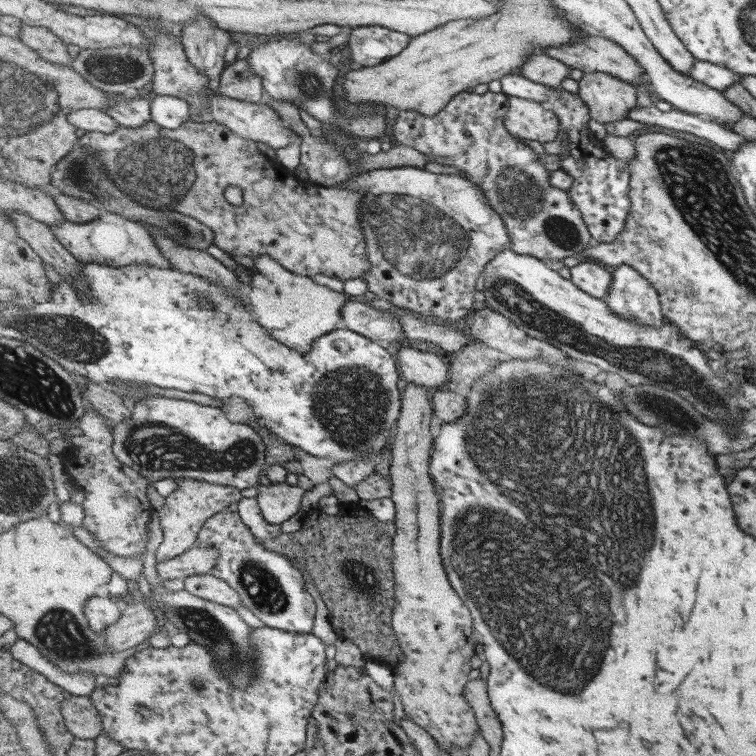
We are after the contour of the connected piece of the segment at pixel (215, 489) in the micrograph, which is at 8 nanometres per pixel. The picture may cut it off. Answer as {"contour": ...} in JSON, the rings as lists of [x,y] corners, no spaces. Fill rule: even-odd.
{"contour":[[[194,479],[176,480],[178,487],[165,499],[164,505],[158,509],[158,518],[162,528],[163,542],[156,551],[157,563],[169,560],[191,550],[196,546],[200,530],[208,523],[213,516],[229,510],[233,502],[239,502],[241,489],[213,484],[207,481],[197,481]]]}

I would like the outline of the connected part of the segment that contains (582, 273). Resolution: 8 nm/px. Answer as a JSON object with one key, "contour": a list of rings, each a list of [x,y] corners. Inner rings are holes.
{"contour":[[[583,261],[570,269],[570,280],[597,299],[605,300],[613,285],[613,274],[599,264]]]}

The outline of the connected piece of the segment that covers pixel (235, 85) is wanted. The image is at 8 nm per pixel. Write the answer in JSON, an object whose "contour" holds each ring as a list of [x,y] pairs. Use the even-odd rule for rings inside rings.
{"contour":[[[235,59],[226,65],[218,92],[240,101],[261,103],[265,99],[264,82],[250,65],[250,60]]]}

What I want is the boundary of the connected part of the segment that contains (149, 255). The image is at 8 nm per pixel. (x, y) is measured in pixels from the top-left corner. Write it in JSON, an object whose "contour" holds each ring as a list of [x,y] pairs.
{"contour":[[[101,210],[99,218],[91,222],[79,224],[73,221],[61,221],[50,227],[65,249],[83,264],[97,262],[97,264],[105,264],[111,268],[157,266],[157,268],[175,270],[173,263],[159,249],[157,241],[153,239],[148,229],[143,224],[129,220],[123,215]]]}

